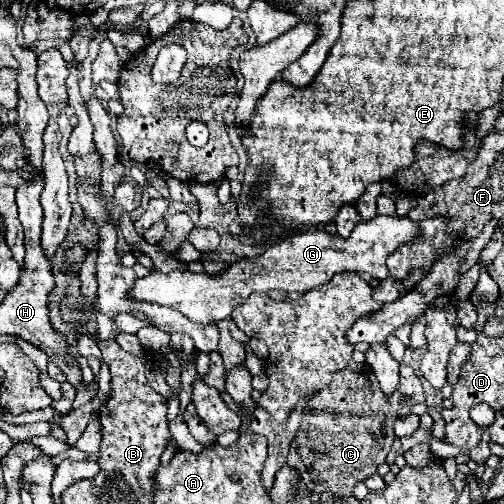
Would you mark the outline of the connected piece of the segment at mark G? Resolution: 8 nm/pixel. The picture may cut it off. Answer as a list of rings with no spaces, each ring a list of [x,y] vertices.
[[[376,215],[376,219],[360,221],[348,239],[340,235],[330,235],[324,229],[306,229],[302,233],[290,235],[266,249],[258,257],[240,259],[230,263],[224,271],[208,275],[194,273],[188,269],[176,269],[170,273],[148,273],[136,281],[132,287],[132,299],[144,299],[172,307],[192,319],[194,323],[218,323],[230,317],[232,309],[244,303],[250,293],[268,293],[274,289],[280,291],[298,291],[306,293],[312,287],[328,283],[336,273],[358,271],[370,273],[374,279],[386,279],[386,259],[398,247],[412,243],[422,237],[422,229],[410,217],[400,215]]]

